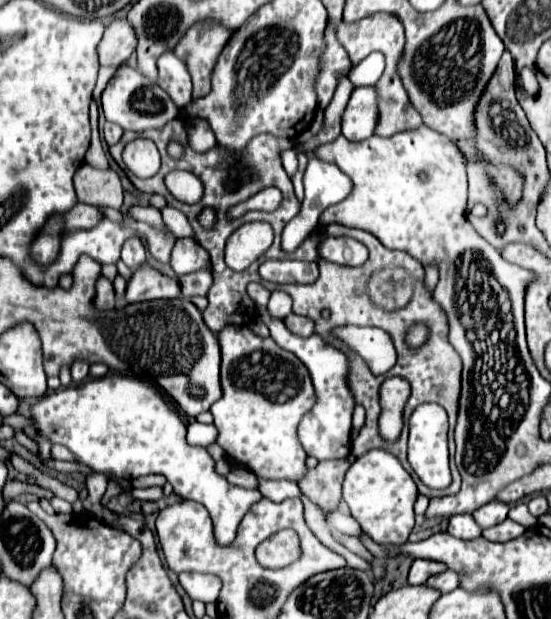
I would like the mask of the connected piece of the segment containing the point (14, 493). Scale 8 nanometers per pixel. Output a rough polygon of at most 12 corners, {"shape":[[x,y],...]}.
{"shape":[[6,482],[2,494],[10,502],[26,492],[42,496],[44,490],[32,484]]}

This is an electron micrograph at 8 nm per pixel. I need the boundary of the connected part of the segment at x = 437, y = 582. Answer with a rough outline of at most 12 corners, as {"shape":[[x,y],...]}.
{"shape":[[454,570],[434,574],[426,580],[438,592],[458,588],[458,574]]}

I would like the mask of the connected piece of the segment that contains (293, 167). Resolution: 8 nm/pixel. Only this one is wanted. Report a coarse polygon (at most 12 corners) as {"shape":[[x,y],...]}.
{"shape":[[284,150],[282,162],[290,178],[298,170],[296,150]]}

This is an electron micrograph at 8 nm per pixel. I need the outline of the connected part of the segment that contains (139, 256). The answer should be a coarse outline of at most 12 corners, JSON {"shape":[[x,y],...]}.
{"shape":[[128,238],[122,246],[122,260],[128,268],[146,262],[140,238]]}

